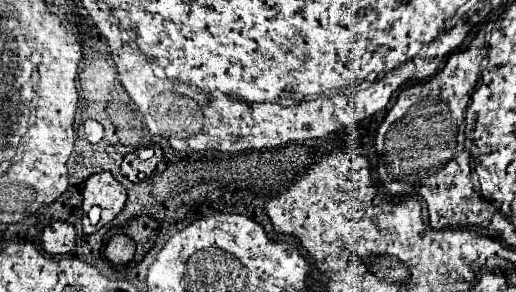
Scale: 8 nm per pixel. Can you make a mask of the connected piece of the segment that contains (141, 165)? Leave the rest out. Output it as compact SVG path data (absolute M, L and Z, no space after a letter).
M154 145L154 157L148 161L140 161L138 151L132 151L132 153L124 155L124 159L122 159L122 175L134 183L144 181L152 175L152 171L160 163L160 159L162 159L162 149L158 145Z

